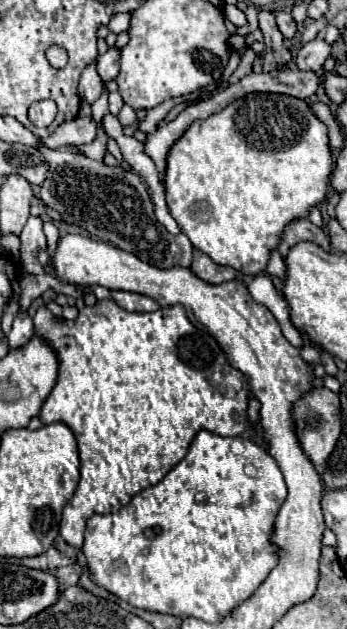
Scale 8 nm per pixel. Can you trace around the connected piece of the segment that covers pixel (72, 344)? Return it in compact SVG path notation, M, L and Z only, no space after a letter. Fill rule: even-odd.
M100 301L96 307L86 307L78 319L70 323L54 321L54 315L46 307L38 307L34 313L36 335L44 337L58 351L60 359L58 381L42 405L40 421L46 425L56 421L68 425L80 449L80 483L74 497L66 503L60 521L60 535L70 547L80 549L84 545L86 521L96 513L106 515L114 509L118 511L130 503L136 493L156 485L176 463L184 459L188 445L200 429L208 429L222 437L244 435L250 391L244 375L228 363L218 341L210 333L204 335L200 329L196 329L186 317L182 305L154 313L128 313L114 301ZM214 373L236 375L242 379L244 387L232 397L224 397L222 393L228 389L228 381L222 381L222 391L216 391L210 385Z

